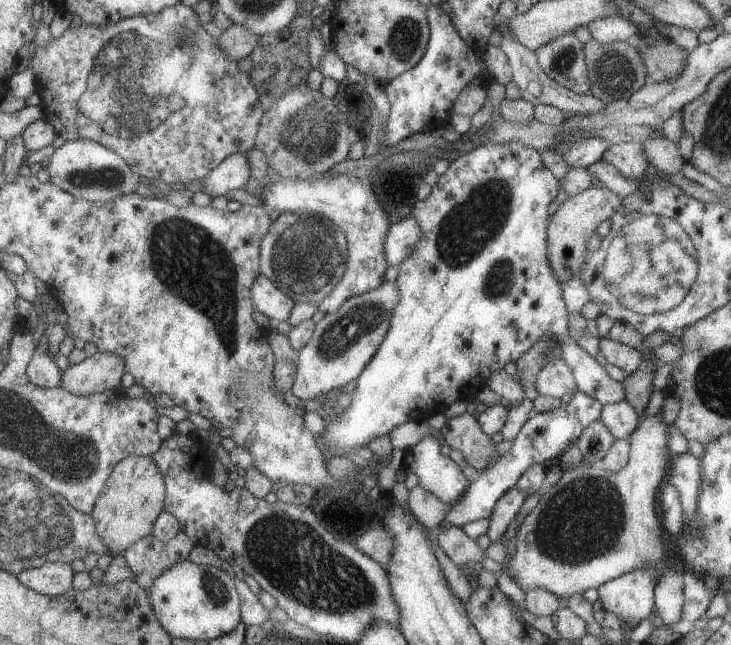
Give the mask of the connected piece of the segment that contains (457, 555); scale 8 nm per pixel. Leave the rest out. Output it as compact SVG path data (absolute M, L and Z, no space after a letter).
M451 525L436 534L439 550L459 568L468 563L479 563L485 558L484 551L471 540L460 527Z

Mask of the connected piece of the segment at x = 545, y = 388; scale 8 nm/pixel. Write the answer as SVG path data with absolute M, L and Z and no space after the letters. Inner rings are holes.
M556 359L545 364L536 375L534 388L538 395L561 399L564 394L574 393L576 387L569 364Z

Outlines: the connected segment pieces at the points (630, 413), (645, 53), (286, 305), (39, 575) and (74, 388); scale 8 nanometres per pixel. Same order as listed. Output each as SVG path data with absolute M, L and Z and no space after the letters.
M626 401L603 405L600 420L610 431L613 439L629 439L640 416Z
M636 33L626 43L632 45L639 54L646 69L647 81L661 83L666 79L678 78L684 68L688 52L668 38L661 37L649 45L645 37Z
M258 275L250 287L251 301L254 308L265 315L272 324L289 319L295 303L289 296L282 294L262 275Z
M46 563L41 567L19 572L16 578L27 588L49 597L64 595L67 590L70 590L73 576L70 564Z
M98 350L90 358L85 358L82 362L70 365L63 371L59 386L73 395L101 393L102 391L119 388L121 377L125 372L124 361L117 354Z

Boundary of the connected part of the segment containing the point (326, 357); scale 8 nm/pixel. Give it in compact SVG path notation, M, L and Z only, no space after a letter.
M383 281L370 292L345 300L334 312L324 313L323 318L314 324L309 341L297 352L289 399L315 399L355 381L383 341L389 327L390 312L397 300L394 282Z

